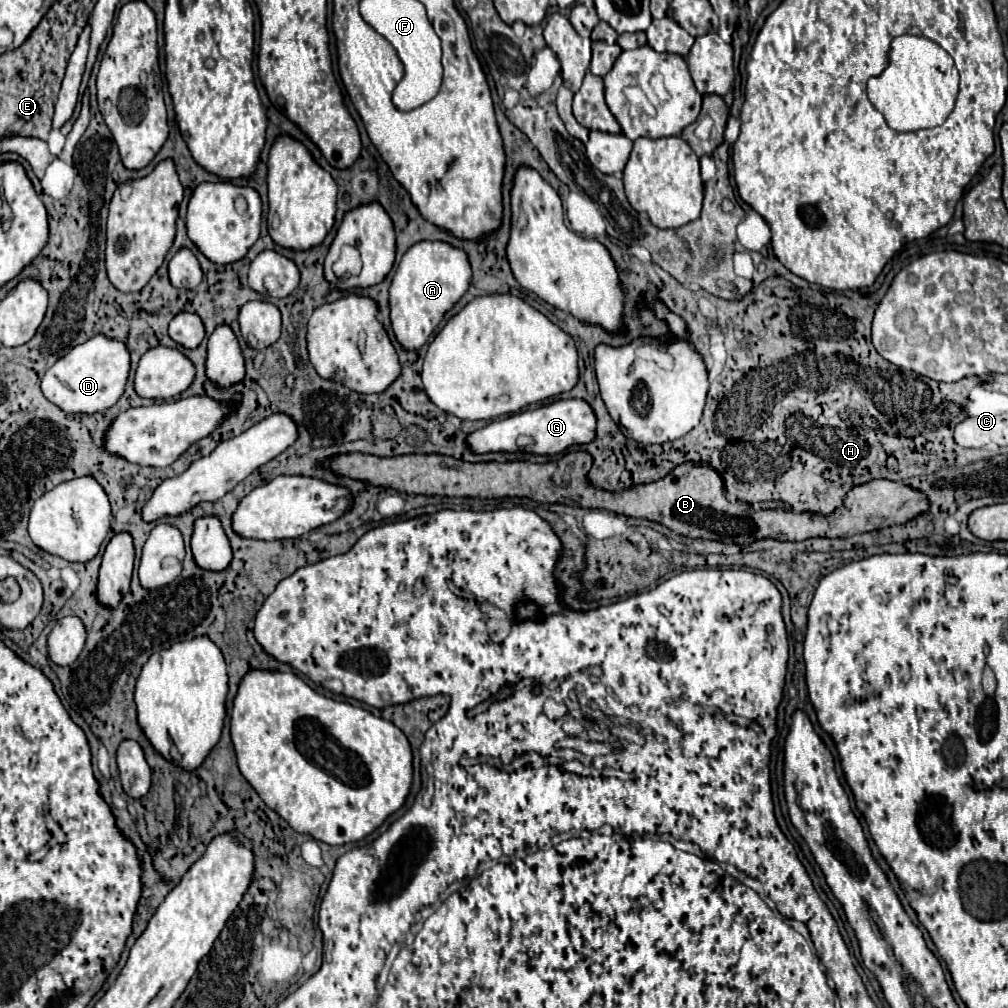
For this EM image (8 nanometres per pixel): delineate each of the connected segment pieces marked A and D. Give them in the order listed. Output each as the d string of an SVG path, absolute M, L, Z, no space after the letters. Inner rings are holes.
M418 242L400 260L390 286L390 322L404 350L420 350L444 314L466 294L472 270L462 250L444 242Z
M94 336L88 342L74 346L64 358L60 358L42 378L42 394L70 414L94 414L102 412L122 396L130 370L130 354L118 340L106 336Z

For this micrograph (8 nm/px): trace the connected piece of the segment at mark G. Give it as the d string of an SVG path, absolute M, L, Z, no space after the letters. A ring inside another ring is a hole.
M558 400L534 410L526 410L504 420L494 420L484 428L474 430L466 436L466 444L474 454L488 454L488 452L532 452L538 456L560 454L570 446L586 444L594 438L596 418L590 406L582 400Z

